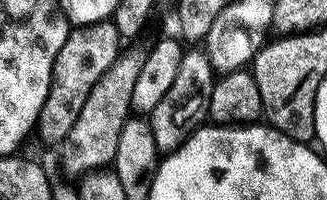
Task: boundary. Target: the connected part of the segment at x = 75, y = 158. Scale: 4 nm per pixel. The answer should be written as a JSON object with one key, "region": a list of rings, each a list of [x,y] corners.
{"region":[[[130,48],[127,52],[126,49],[119,51],[116,62],[108,66],[108,70],[92,88],[79,117],[76,118],[76,126],[72,126],[68,138],[60,148],[66,155],[66,168],[74,178],[81,177],[91,170],[113,165],[116,146],[120,143],[120,130],[130,118],[132,91],[145,57],[146,52],[143,49]]]}

